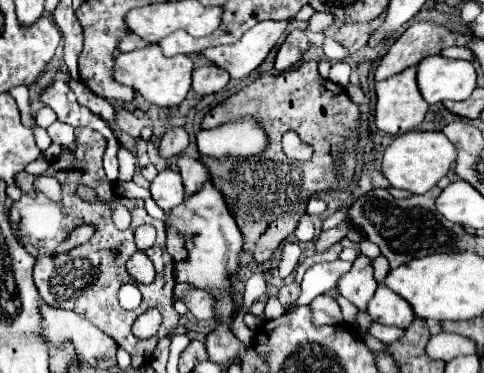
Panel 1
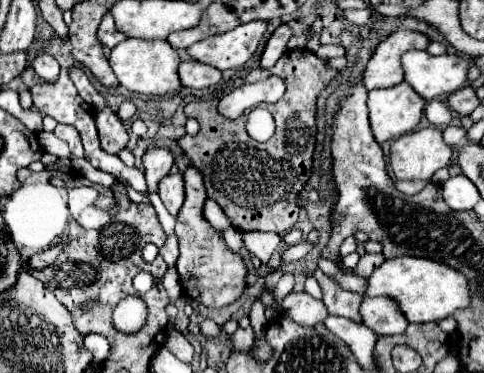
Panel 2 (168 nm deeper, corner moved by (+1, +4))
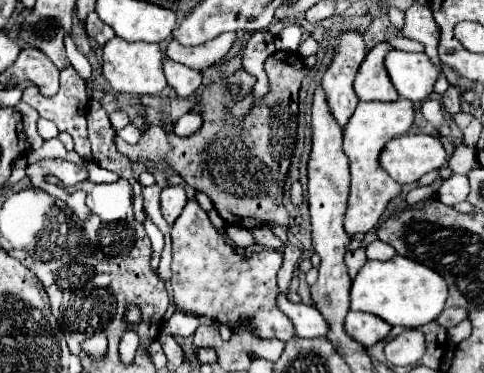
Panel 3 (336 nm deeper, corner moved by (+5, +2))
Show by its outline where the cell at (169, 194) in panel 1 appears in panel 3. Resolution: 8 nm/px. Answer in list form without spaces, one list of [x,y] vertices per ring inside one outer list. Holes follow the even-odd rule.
[[[171,185],[161,191],[161,211],[169,225],[175,223],[185,205],[187,205],[187,195],[181,185]]]

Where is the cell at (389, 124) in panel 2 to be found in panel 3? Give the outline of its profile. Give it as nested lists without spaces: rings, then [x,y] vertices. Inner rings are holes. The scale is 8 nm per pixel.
[[[397,99],[393,103],[359,103],[347,127],[343,131],[343,151],[349,159],[351,169],[351,185],[349,185],[349,199],[347,199],[347,213],[343,215],[343,227],[349,235],[367,233],[377,225],[383,211],[387,209],[389,201],[393,201],[401,193],[401,185],[387,177],[385,171],[377,167],[379,153],[383,143],[391,141],[393,137],[405,135],[413,123],[413,103],[407,99]]]

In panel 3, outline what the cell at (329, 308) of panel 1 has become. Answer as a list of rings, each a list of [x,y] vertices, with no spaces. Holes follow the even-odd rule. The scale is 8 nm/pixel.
[[[193,199],[185,205],[183,213],[171,227],[171,243],[173,243],[173,275],[171,275],[171,289],[173,289],[173,301],[179,311],[193,313],[193,315],[205,315],[215,319],[219,325],[227,325],[231,331],[241,329],[243,325],[249,327],[257,337],[261,339],[281,339],[287,341],[293,337],[293,325],[279,311],[276,297],[279,294],[277,286],[277,273],[283,263],[283,253],[275,249],[265,249],[261,253],[253,255],[239,255],[229,243],[225,243],[225,237],[213,227],[207,213],[199,207],[199,203]]]

